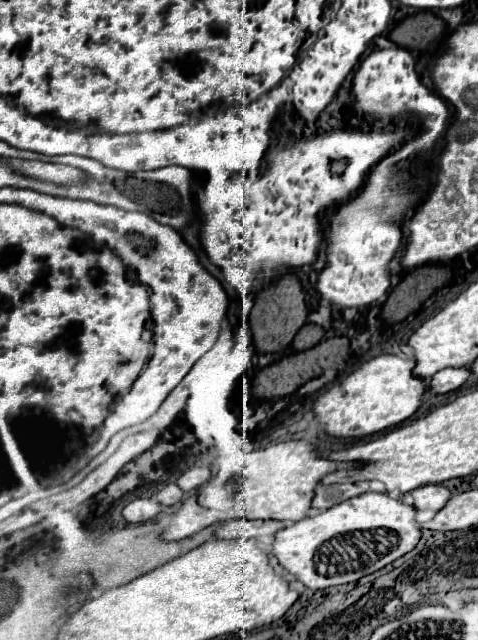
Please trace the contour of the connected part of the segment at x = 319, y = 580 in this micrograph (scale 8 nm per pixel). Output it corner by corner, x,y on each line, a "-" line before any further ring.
365,492
335,504
313,518
287,524
275,536
273,554
285,570
297,574
297,578
311,590
357,582
417,546
421,528
415,522
415,512
415,506
391,498
389,494

